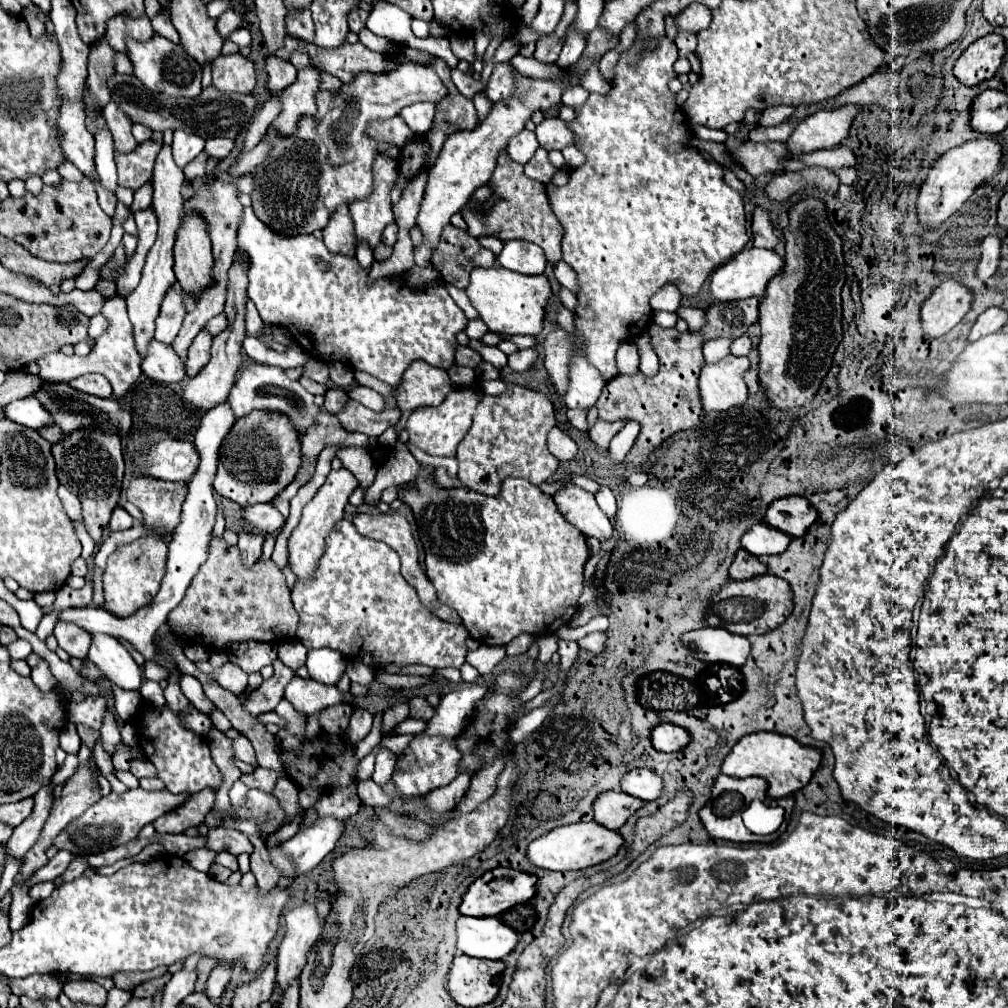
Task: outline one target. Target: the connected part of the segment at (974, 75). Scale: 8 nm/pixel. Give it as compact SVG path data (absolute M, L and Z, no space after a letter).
M987 34L973 44L957 58L953 66L955 78L965 86L975 86L991 78L1005 54L1005 42L999 34Z

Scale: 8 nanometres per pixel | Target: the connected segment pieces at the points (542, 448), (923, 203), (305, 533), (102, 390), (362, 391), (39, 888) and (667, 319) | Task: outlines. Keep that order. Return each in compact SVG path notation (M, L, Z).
M509 386L501 396L485 396L477 404L473 426L457 448L459 480L481 494L499 494L501 482L509 476L541 484L557 470L559 460L547 450L547 430L553 428L555 414L551 400L539 390Z
M977 138L969 140L957 148L951 148L943 156L939 156L929 174L927 180L919 186L919 196L917 196L917 218L923 228L939 228L951 214L955 214L963 202L973 194L973 190L987 182L999 168L1001 168L1001 146L995 140L987 138Z
M339 468L337 472L329 472L325 484L317 490L317 494L311 498L311 502L305 504L301 522L289 538L289 564L291 564L297 578L303 580L313 574L315 564L325 550L325 536L333 528L333 524L343 518L343 510L347 506L347 500L357 486L359 486L359 480L347 468Z
M85 374L85 376L69 382L69 386L73 386L75 390L81 390L85 394L99 396L99 398L109 398L113 392L109 386L109 380L103 374Z
M353 386L349 392L347 392L353 400L357 400L357 402L361 402L363 406L367 406L367 408L371 408L371 410L375 410L375 412L381 412L383 408L383 400L381 400L381 396L375 392L375 390L369 390L369 388L365 388L365 386Z
M43 882L43 884L36 884L29 891L29 895L33 898L35 903L45 900L51 896L51 892L55 890L55 886L51 882Z
M653 311L653 321L663 328L675 327L677 320L678 320L677 313Z

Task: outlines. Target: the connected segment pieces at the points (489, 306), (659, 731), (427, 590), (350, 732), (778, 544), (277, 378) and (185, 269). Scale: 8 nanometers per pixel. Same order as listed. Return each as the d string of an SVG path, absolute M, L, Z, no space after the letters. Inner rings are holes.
M503 266L493 268L473 268L469 286L465 288L471 306L479 312L479 318L487 324L491 332L505 332L505 334L539 334L543 328L543 314L545 304L551 296L549 280L541 276L523 276Z
M659 724L651 730L651 744L659 752L677 752L689 744L689 734L675 724Z
M393 512L393 514L357 514L357 516L353 518L353 524L355 524L355 528L357 528L359 534L363 534L363 536L367 536L367 538L373 538L373 540L379 540L379 542L385 542L387 546L391 546L391 548L399 554L403 578L407 580L409 586L413 586L413 588L417 590L417 596L419 596L421 604L423 604L429 612L433 612L435 616L439 616L439 618L445 620L445 622L459 622L457 612L453 612L449 606L445 606L445 604L441 604L441 602L437 600L433 584L429 582L429 578L427 578L425 572L421 570L419 560L417 560L417 544L415 544L415 540L413 540L411 526L409 526L409 522L407 522L405 516L401 516L401 514L397 514L397 512Z
M353 710L349 728L345 730L345 738L347 738L351 744L359 744L359 742L369 734L371 722L373 722L373 716L371 716L367 710Z
M763 522L755 524L741 536L741 546L751 552L753 556L769 556L769 554L781 554L789 546L791 536L783 534L781 530L775 530Z
M251 364L247 366L241 376L237 378L227 402L231 404L237 418L243 418L245 414L253 410L265 410L265 412L279 412L289 416L295 432L299 436L305 434L311 426L317 424L317 414L325 412L323 406L315 404L315 396L309 394L297 380L291 380L283 368L279 366L267 366L267 364Z
M183 212L175 242L175 276L187 294L201 296L213 282L209 224L199 212Z

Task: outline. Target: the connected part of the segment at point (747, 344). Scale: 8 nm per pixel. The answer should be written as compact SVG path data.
M741 336L741 338L733 340L731 352L733 352L735 356L747 356L747 354L749 354L749 348L751 348L751 340L749 340L749 336Z

